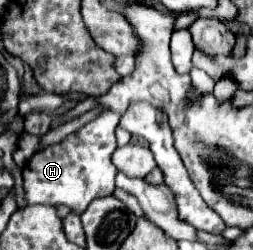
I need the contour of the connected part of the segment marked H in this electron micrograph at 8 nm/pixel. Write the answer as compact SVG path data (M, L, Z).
M106 110L96 120L68 134L62 142L36 152L22 172L28 204L66 204L72 212L80 214L94 198L110 196L116 188L114 180L118 174L114 164L110 162L110 156L116 150L114 130L118 126L118 120L118 112Z

